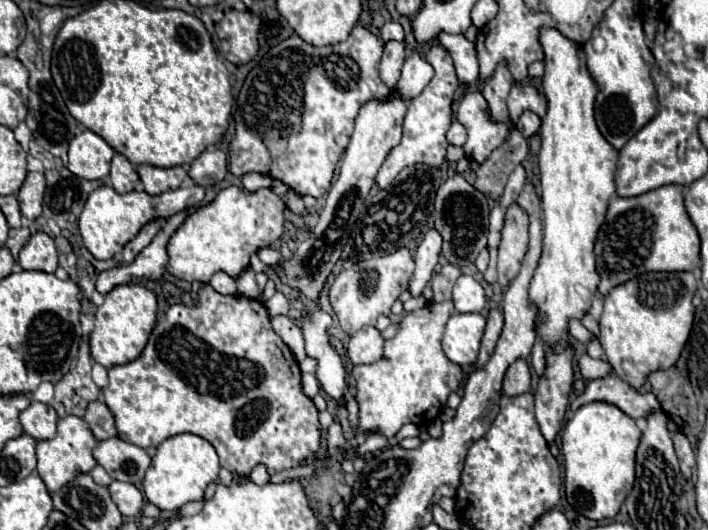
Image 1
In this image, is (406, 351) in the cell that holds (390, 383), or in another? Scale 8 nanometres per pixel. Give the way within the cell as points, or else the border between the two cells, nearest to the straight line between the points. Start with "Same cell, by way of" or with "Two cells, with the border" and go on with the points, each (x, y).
Same cell, by way of (405, 370)

